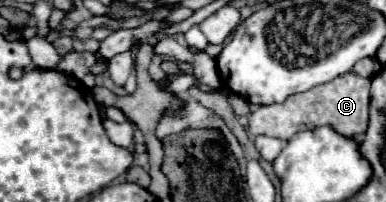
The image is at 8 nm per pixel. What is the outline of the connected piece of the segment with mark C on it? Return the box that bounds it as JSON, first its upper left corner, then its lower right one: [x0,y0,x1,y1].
[248,72,370,142]

